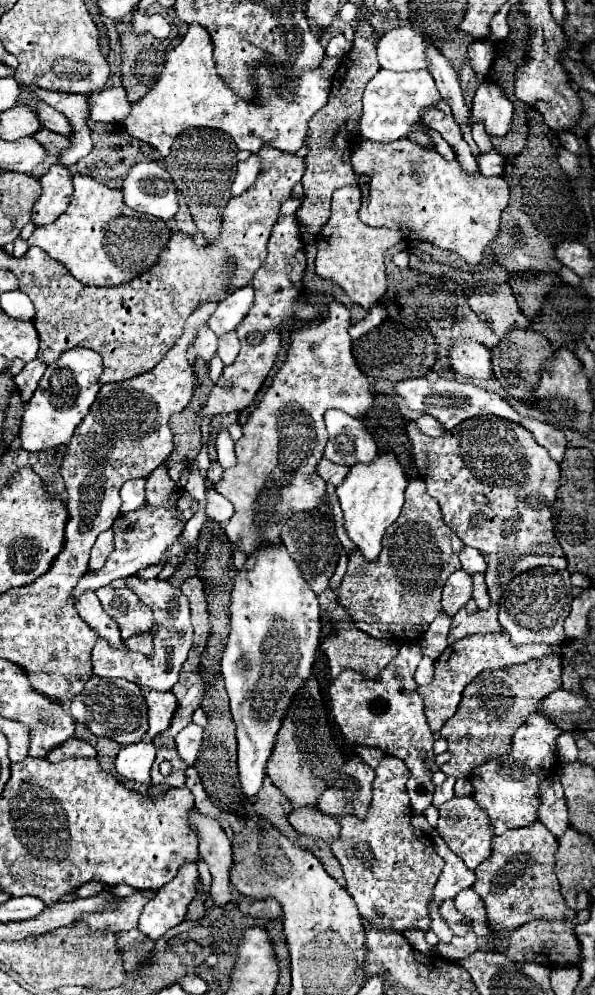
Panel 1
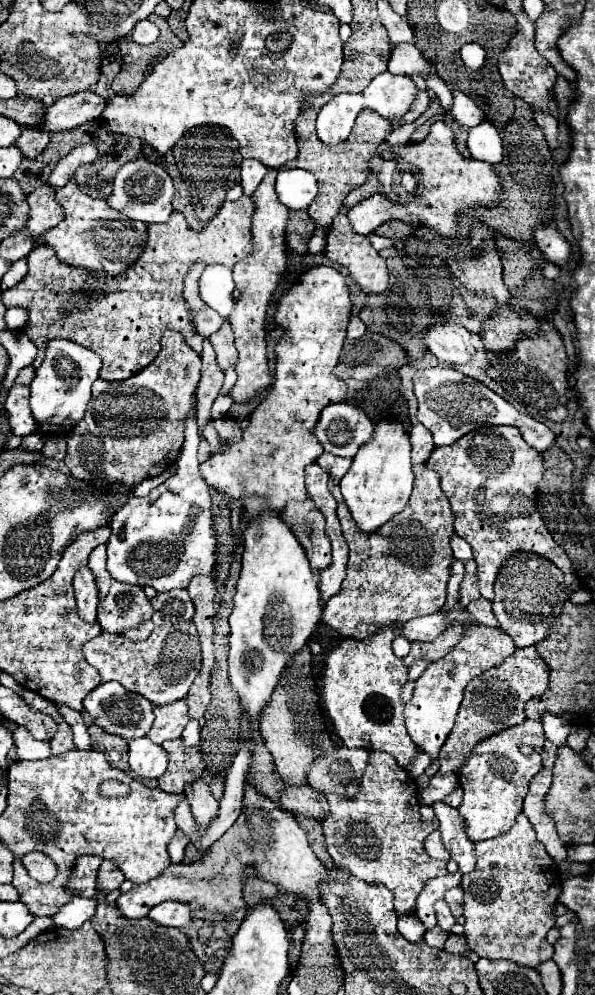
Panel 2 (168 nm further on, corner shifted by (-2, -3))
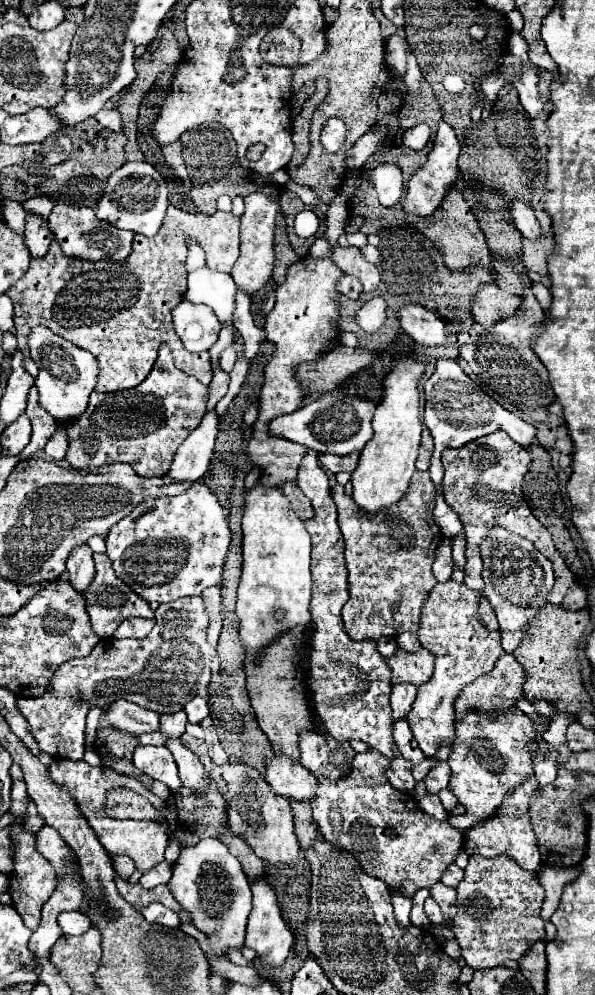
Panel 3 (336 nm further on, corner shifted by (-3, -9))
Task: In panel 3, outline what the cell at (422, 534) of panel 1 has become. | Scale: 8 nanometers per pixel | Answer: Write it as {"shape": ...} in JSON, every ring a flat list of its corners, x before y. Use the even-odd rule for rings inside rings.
{"shape":[[415,470,405,496,375,514,363,512,341,484,333,486,333,500,345,536,345,566,349,570,351,598,341,612,347,634,353,640,379,640,381,636,395,638,401,632,417,632,425,596,437,584,431,564,441,542,439,526,433,520,435,486,429,472],[393,602,399,602,397,612,391,610]]}

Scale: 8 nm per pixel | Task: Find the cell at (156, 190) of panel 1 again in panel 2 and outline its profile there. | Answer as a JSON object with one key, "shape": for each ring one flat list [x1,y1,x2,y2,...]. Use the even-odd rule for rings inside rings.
{"shape":[[144,158,132,160,118,170,118,174,114,178,112,194,106,198,106,202,114,210,126,214,132,220,142,220,142,222,150,222,150,224,166,222,170,218,170,214,174,212,172,200,174,200,174,184,172,184,170,174,162,166,148,162]]}

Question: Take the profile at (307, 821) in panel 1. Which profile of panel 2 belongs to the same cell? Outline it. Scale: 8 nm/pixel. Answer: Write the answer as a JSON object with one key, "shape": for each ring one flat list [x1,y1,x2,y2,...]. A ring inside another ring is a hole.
{"shape":[[286,786,284,792,280,794,280,802,282,802,282,808,294,816,324,820,330,814,330,806,324,794,314,794,310,786,302,786,302,788]]}

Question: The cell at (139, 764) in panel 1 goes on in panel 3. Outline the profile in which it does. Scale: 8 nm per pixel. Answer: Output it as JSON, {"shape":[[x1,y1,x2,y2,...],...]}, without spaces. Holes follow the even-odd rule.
{"shape":[[137,746,133,762,139,770,149,774,153,780,165,782,171,790,179,792,181,780,177,776,177,764,173,754,165,746]]}

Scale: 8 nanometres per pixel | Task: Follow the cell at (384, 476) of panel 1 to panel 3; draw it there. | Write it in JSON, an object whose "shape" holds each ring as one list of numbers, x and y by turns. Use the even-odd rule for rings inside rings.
{"shape":[[403,354,383,378,383,396,373,416,373,438,365,444,359,466,351,476,353,500,369,514,399,502,415,472,423,430,423,422,419,420,419,380,423,374,425,362,415,362,413,356]]}

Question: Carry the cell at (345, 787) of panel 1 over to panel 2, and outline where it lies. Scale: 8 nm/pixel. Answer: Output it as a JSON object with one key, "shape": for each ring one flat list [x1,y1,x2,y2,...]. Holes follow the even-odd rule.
{"shape":[[338,748,336,752,318,758,308,770,308,784,318,792,334,792,344,798,354,798,360,792,362,774,368,766,368,752,362,748]]}

